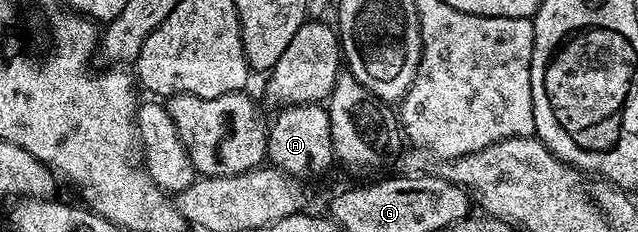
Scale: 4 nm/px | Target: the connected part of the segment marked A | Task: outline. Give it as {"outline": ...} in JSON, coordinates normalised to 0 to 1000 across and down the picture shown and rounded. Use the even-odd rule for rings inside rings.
{"outline":[[[511,453],[445,457],[436,487],[418,565],[418,681],[423,711],[470,776],[503,763],[517,724],[519,698],[522,716],[527,694]]]}

